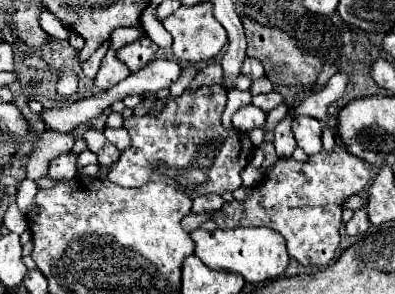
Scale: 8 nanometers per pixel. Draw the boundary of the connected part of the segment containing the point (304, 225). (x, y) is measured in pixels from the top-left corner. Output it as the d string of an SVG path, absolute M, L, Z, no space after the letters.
M336 143L334 149L322 149L320 153L308 157L306 163L298 163L294 159L278 159L276 165L266 171L264 179L248 191L246 201L234 199L208 215L190 213L182 219L182 227L188 233L198 229L204 221L214 221L218 229L270 227L286 239L288 253L298 263L326 267L332 265L336 247L340 243L338 231L344 223L342 205L348 197L366 189L368 181L370 171L366 169L366 163Z

